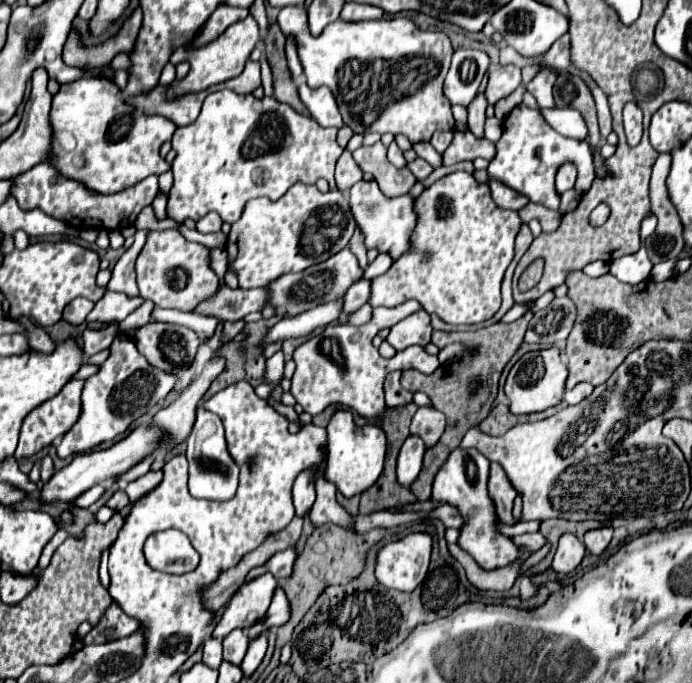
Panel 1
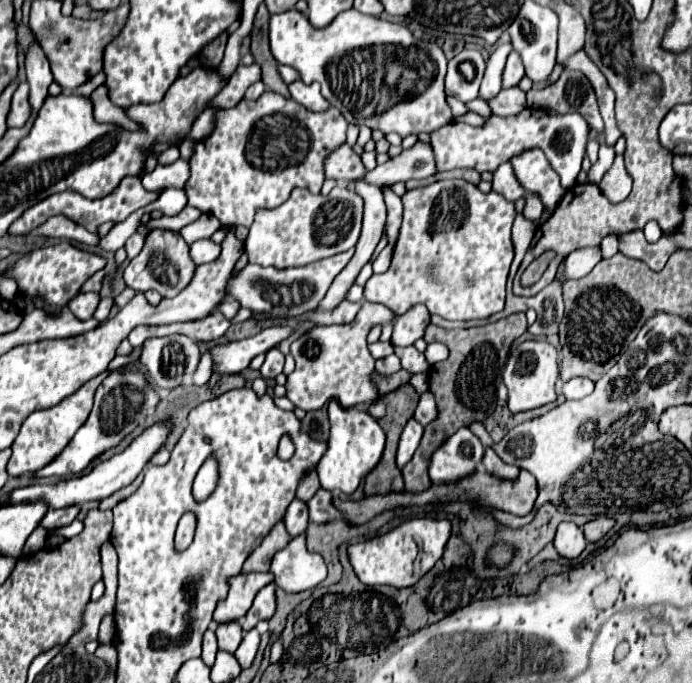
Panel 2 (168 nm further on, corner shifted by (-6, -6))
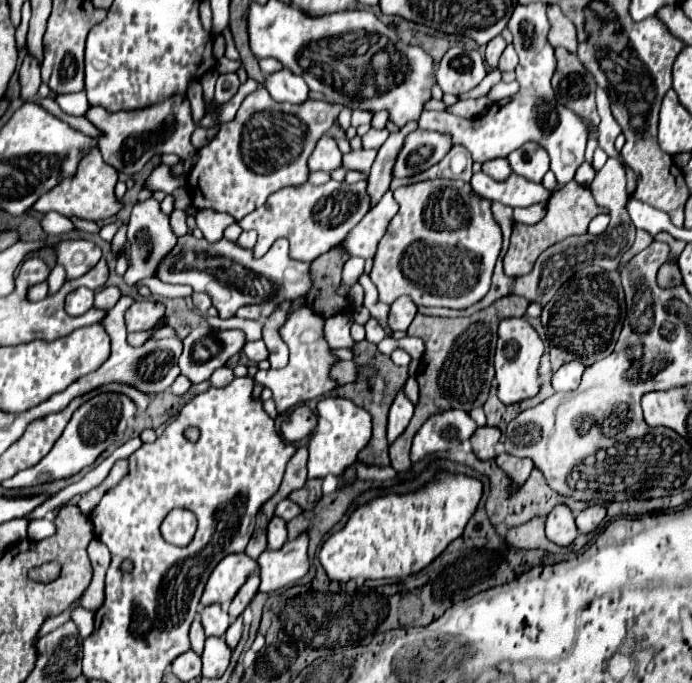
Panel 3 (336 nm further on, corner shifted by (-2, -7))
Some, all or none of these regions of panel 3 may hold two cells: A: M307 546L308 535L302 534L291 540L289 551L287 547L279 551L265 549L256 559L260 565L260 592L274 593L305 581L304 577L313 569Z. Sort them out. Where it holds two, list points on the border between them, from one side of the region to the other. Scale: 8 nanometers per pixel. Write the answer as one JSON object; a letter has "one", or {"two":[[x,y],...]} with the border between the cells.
{"A":"one"}

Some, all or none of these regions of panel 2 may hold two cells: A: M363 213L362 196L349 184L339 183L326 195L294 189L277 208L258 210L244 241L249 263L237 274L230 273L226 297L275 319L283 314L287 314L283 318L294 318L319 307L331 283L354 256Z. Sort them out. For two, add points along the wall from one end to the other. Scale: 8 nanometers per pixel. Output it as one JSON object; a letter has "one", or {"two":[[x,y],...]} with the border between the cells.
{"A":{"two":[[353,248],[350,247],[344,251],[300,266],[277,268],[274,265],[249,263]]}}

